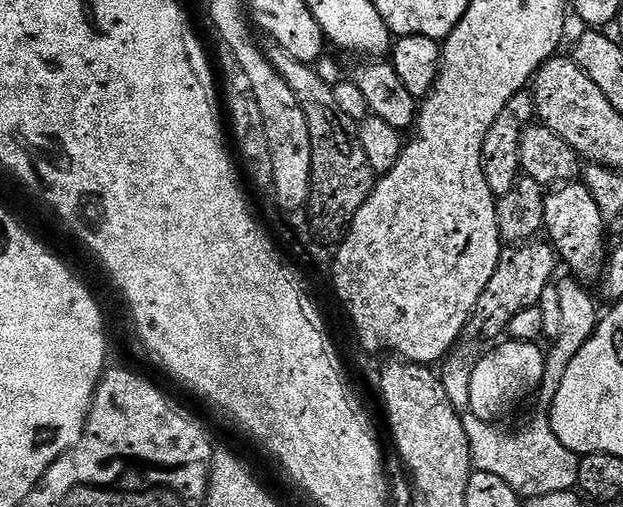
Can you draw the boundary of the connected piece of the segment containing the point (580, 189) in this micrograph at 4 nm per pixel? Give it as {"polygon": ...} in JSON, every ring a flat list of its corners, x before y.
{"polygon":[[569,182,557,189,558,192,549,192,545,197,544,227,557,236,555,247,560,259,574,264,581,272,589,272,600,262,605,252,606,213,601,211,584,182]]}

